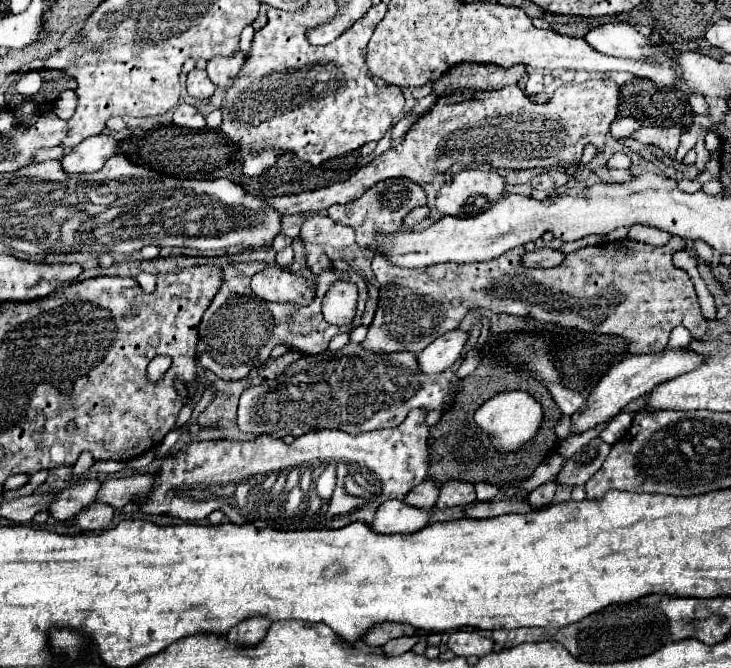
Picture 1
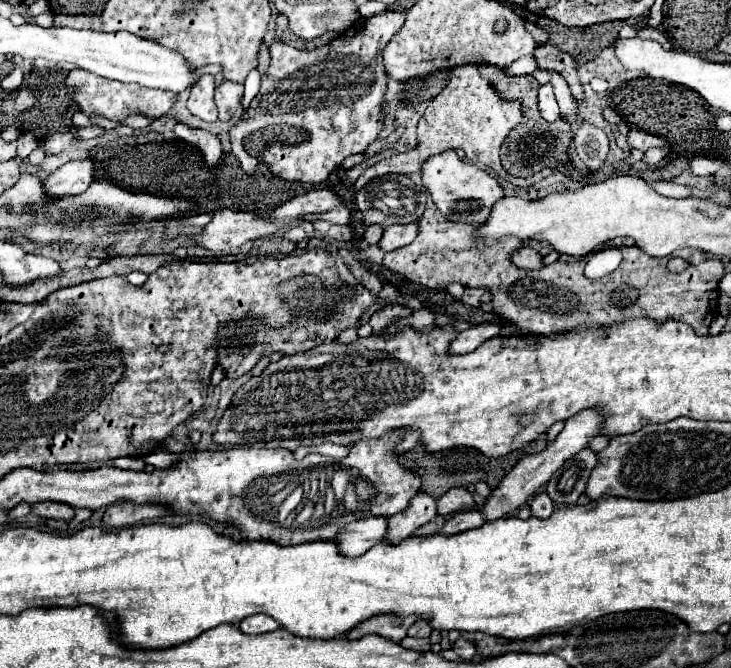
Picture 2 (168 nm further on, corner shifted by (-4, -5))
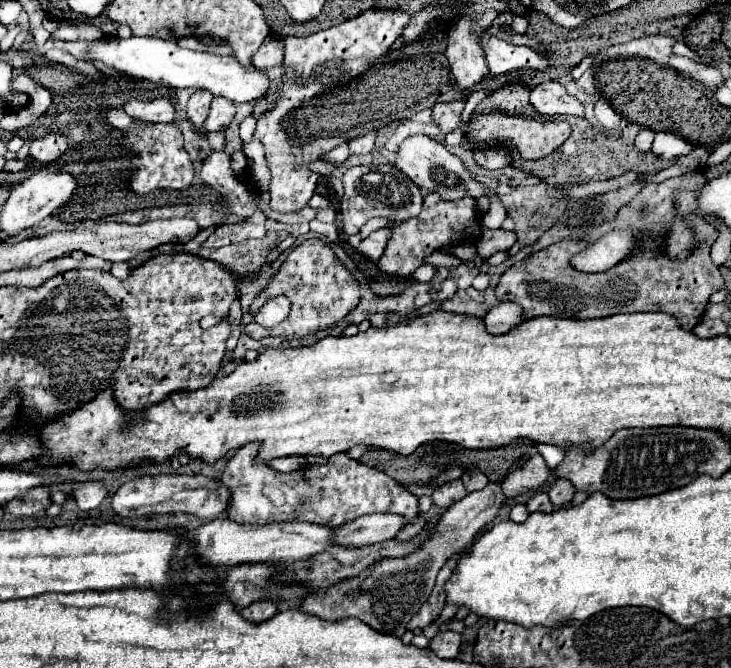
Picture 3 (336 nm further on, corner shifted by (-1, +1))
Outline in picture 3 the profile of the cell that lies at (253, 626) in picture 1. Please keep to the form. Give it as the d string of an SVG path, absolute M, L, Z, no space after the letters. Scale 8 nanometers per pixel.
M272 598L256 600L256 604L250 604L248 608L240 610L240 614L250 622L264 622L264 620L272 618L276 612L278 612L278 604Z

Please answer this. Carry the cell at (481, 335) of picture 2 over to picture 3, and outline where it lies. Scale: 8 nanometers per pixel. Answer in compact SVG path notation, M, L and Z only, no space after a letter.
M502 302L500 306L492 308L486 318L484 318L484 324L486 324L486 330L490 334L508 334L510 330L518 328L524 318L522 318L522 306L520 304L514 304L514 302Z

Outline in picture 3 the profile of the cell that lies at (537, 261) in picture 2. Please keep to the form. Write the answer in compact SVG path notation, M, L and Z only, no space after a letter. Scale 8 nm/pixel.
M482 228L480 232L480 238L478 238L478 254L482 258L490 258L492 254L496 252L506 252L510 250L510 246L516 242L516 236L514 232L506 232L502 228L498 230L488 230L488 228Z

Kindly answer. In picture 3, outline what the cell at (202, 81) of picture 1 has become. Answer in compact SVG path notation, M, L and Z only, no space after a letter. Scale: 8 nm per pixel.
M194 92L192 96L190 96L190 100L188 100L188 108L186 108L186 114L188 114L188 120L194 124L194 128L196 130L200 130L200 132L196 132L198 136L206 136L206 132L202 132L204 130L204 120L208 118L208 110L210 110L210 102L212 102L212 98L214 96L210 96L210 92Z

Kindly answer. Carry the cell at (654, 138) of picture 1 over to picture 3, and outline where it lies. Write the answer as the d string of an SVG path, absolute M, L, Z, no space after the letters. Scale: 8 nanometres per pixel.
M604 98L596 100L596 104L594 104L594 114L596 114L598 122L600 122L604 128L608 128L608 130L610 130L610 128L618 128L618 130L622 130L624 124L626 124L624 118L622 118L620 114L616 114Z

